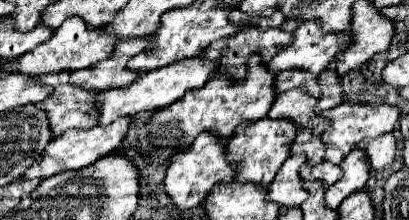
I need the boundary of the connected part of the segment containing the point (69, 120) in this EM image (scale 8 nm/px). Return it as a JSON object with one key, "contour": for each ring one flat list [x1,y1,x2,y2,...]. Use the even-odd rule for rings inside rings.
{"contour":[[59,72,59,74,43,74,37,76,35,82,43,84,43,86,51,86,53,92,37,102,35,106,47,112,47,120,49,120,49,128,53,132,53,136,61,136,65,130,85,130,85,128,93,128,97,126,95,122,95,108,91,106,91,102,95,102,95,94,87,94,87,90,79,90,77,86,71,86,67,82,67,74,69,72]]}

